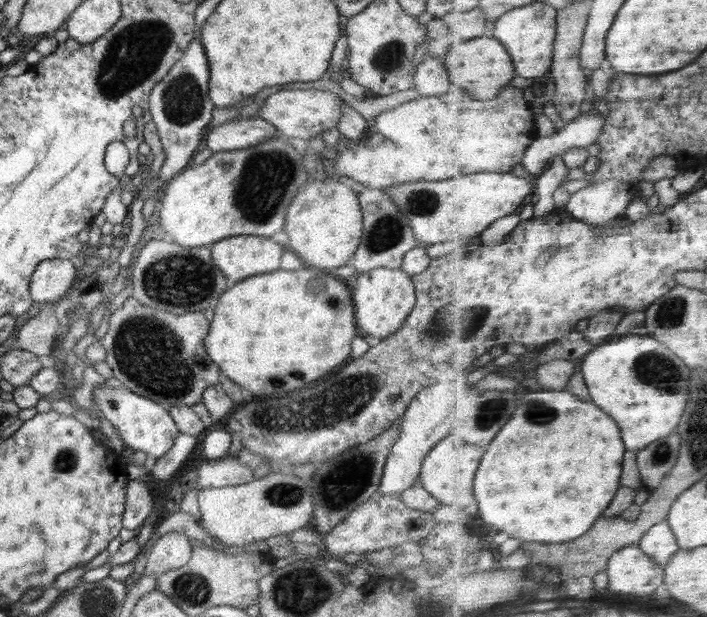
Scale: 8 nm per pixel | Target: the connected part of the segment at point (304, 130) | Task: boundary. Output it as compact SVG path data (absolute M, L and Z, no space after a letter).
M292 89L277 91L271 94L259 108L256 116L267 120L276 127L280 137L303 138L309 140L322 134L325 130L336 127L341 115L343 100L331 91L317 89Z

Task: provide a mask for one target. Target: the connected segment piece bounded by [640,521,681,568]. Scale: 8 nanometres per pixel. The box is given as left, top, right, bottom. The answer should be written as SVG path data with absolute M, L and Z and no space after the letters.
M666 521L654 526L640 542L640 548L666 568L672 557L680 551L678 537L672 525Z

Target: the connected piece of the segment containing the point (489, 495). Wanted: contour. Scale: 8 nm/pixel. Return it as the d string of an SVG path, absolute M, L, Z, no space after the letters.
M544 388L542 392L532 392L528 396L522 398L524 402L514 414L514 420L510 420L510 424L506 424L506 428L500 432L498 440L494 440L494 444L488 447L486 460L482 462L482 468L478 472L478 480L476 480L475 495L478 496L479 504L477 509L476 523L488 522L500 530L510 532L516 538L522 538L529 545L535 543L564 543L575 541L584 536L597 522L600 516L604 516L606 510L613 503L618 491L621 489L622 476L624 472L624 460L626 460L627 447L622 438L622 430L618 426L618 422L606 414L602 408L598 408L594 402L586 402L580 396L574 396L568 390L552 390Z

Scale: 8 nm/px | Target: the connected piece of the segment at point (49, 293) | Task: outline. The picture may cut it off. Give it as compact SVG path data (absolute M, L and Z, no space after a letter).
M48 259L38 263L29 284L32 300L39 304L60 300L76 284L76 270L70 259Z

